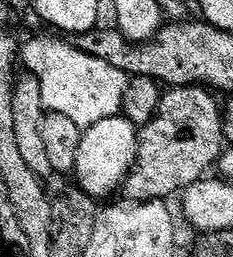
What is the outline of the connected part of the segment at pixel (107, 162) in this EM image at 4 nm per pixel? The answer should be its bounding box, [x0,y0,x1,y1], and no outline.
[74,114,138,202]

